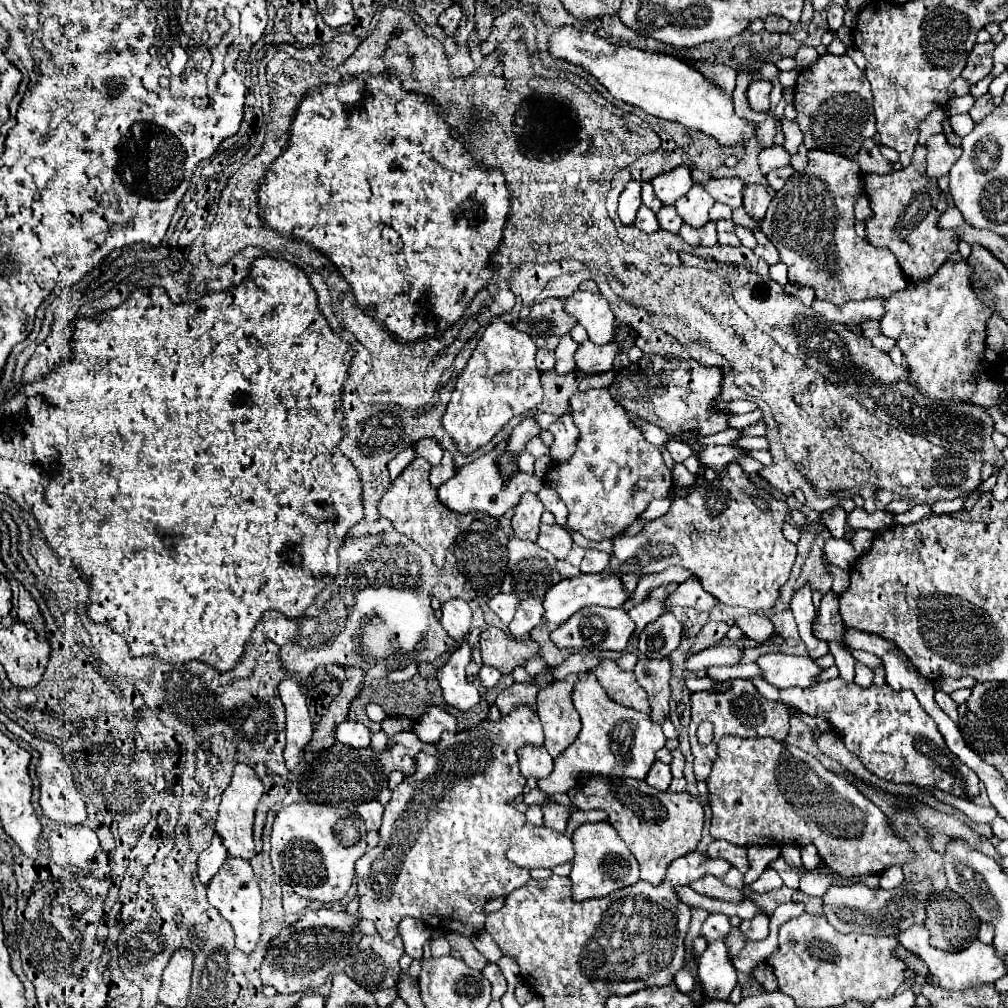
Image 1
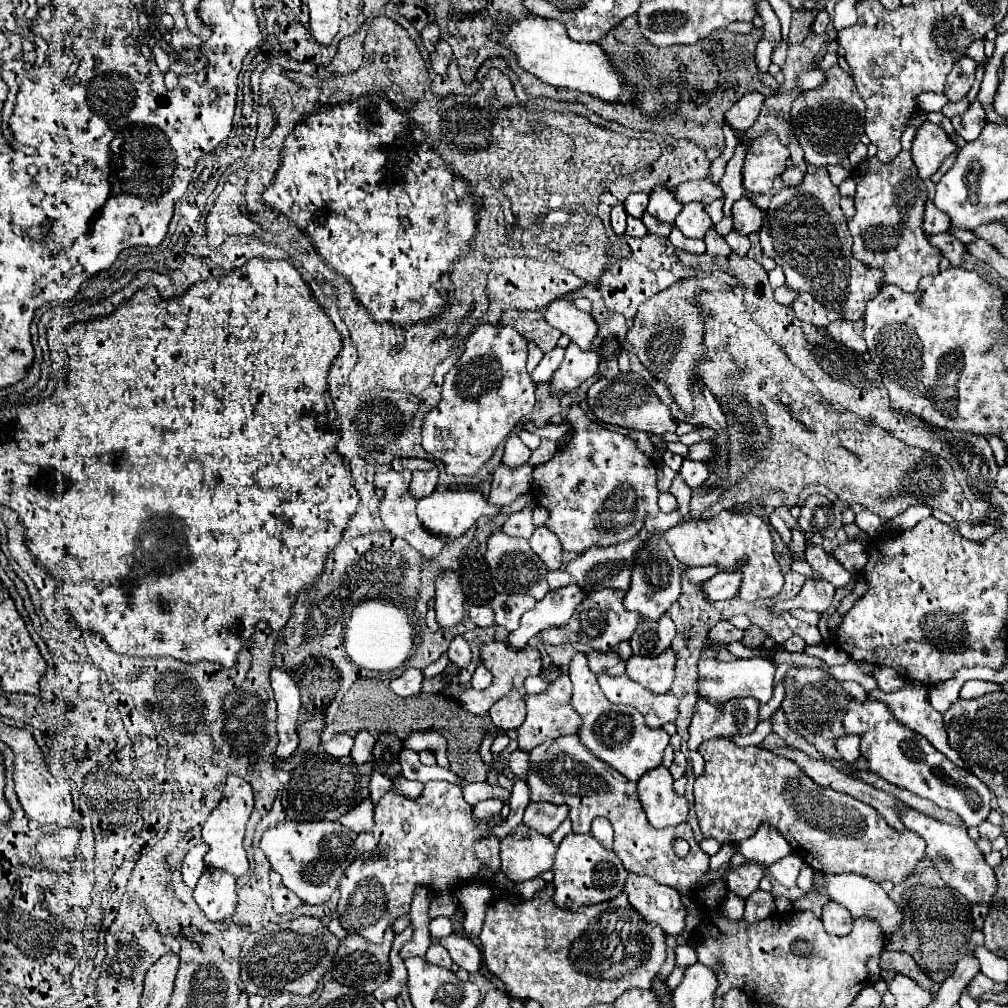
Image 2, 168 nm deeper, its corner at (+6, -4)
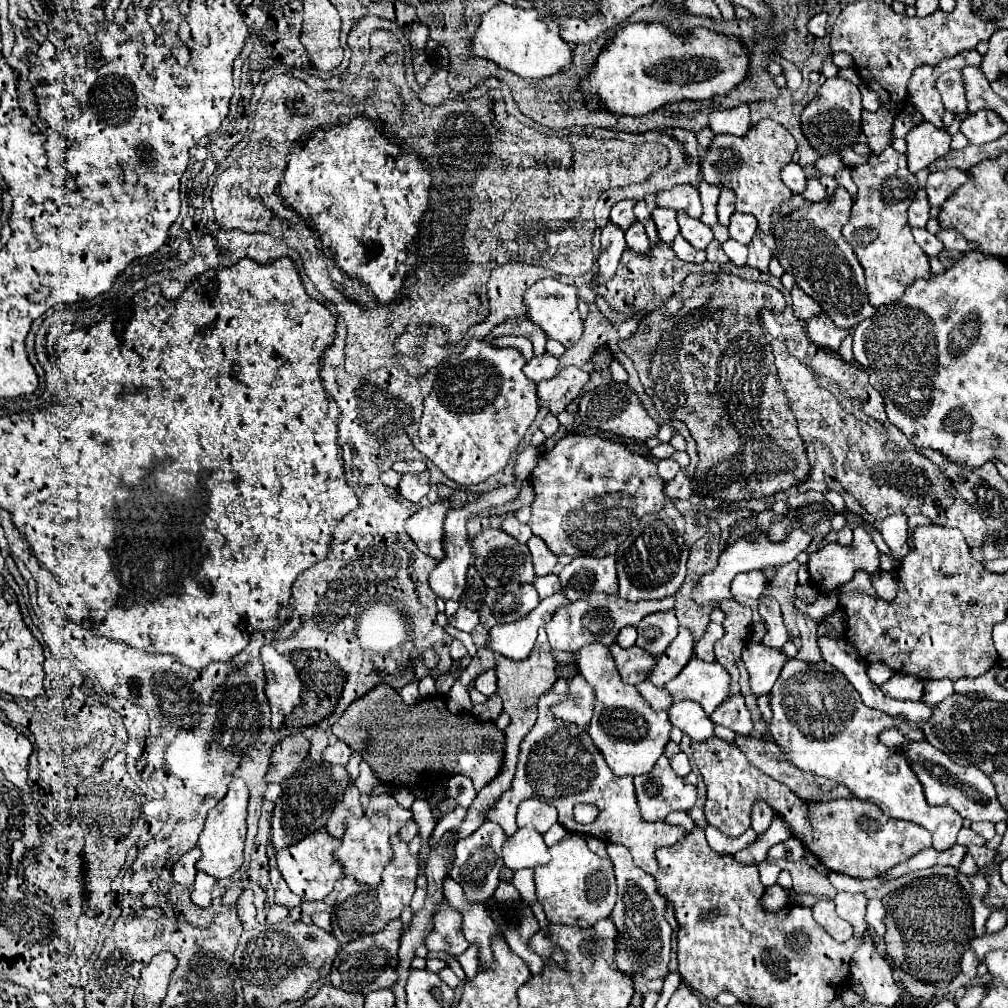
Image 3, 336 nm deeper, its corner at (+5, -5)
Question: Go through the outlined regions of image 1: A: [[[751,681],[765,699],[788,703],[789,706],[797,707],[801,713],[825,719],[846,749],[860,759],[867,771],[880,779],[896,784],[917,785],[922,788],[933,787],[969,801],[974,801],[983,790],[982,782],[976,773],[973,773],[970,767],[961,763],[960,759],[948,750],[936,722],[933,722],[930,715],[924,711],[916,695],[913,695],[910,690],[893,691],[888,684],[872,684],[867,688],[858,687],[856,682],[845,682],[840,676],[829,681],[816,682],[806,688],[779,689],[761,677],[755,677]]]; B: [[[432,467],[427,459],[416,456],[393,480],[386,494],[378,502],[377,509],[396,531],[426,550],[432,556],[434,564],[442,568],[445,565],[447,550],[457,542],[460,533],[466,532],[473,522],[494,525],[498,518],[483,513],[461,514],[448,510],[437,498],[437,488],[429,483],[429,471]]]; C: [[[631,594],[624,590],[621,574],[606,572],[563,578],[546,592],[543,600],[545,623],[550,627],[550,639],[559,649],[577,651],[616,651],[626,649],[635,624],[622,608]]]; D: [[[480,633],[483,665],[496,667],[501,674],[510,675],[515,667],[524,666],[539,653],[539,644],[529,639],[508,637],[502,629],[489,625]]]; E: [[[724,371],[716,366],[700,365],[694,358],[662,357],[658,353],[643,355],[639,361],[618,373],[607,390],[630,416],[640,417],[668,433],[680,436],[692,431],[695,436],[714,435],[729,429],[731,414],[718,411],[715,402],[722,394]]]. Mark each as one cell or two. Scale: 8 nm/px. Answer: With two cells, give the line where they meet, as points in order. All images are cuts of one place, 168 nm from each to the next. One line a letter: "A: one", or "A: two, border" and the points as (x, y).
A: one
B: one
C: two, border (621, 608), (598, 605), (585, 606), (552, 629)
D: one
E: one

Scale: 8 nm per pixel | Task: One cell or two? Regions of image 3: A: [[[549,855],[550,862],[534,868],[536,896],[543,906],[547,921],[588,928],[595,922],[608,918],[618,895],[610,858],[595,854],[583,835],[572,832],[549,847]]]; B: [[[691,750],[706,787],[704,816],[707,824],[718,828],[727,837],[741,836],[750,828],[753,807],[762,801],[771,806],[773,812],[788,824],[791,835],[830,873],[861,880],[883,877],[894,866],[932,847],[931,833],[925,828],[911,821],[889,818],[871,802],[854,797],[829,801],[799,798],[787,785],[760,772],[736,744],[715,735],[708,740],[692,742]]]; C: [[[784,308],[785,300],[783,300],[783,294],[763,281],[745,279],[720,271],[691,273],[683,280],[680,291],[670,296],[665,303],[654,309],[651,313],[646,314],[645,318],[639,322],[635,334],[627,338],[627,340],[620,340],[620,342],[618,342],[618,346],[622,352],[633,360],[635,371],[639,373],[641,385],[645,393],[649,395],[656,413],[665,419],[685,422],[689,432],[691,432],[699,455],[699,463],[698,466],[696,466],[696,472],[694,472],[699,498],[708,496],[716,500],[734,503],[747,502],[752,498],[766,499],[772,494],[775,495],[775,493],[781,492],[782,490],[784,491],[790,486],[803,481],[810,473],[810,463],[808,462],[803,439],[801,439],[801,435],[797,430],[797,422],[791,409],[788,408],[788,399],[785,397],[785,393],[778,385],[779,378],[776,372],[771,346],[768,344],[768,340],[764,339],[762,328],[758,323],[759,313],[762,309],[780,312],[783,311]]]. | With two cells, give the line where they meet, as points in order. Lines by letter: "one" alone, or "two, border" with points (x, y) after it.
A: one
B: one
C: one

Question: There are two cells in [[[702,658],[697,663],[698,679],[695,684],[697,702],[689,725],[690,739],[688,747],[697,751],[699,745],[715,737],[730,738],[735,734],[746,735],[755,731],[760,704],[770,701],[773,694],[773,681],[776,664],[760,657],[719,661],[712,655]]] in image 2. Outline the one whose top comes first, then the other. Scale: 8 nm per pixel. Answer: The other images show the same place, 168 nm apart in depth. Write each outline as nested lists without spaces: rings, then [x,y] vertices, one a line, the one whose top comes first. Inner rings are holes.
[[[707,654],[702,655],[697,663],[698,679],[695,684],[697,698],[707,699],[713,704],[727,703],[730,699],[738,697],[751,697],[757,699],[760,704],[770,701],[777,666],[774,662],[760,657],[719,661],[710,654],[710,657],[706,656]]]
[[[738,697],[721,704],[697,698],[689,725],[689,749],[697,751],[704,741],[715,737],[730,738],[735,734],[743,736],[754,732],[759,724],[759,707],[760,702],[751,697]]]

